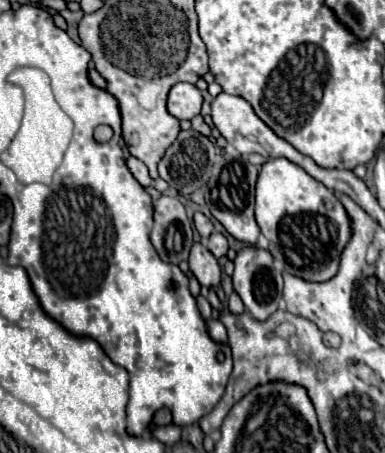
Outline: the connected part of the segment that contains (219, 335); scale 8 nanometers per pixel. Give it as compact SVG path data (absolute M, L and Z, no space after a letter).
M210 319L210 321L206 321L206 325L208 325L208 333L212 335L212 339L214 339L214 341L218 341L218 343L226 343L226 341L228 341L226 327L224 327L220 321Z

